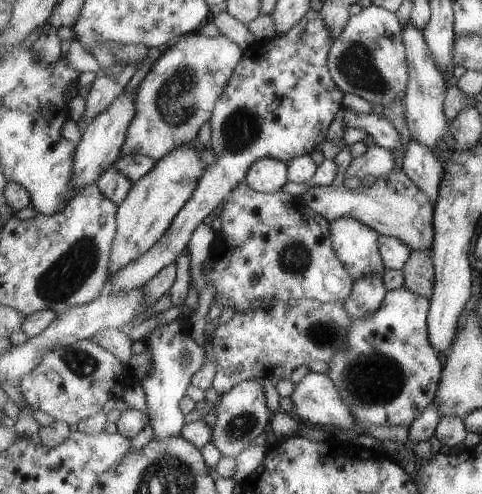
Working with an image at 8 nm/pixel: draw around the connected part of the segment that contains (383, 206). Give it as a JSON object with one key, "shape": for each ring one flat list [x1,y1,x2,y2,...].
{"shape":[[393,169,389,174,378,178,371,186,358,186,354,189,345,188,340,185,335,186,317,186,317,188,309,188,305,194,301,196,302,202,305,202,311,210,325,216,327,220,333,222,341,216,351,216,374,228,380,235,399,238,411,248,411,250,429,250,433,246,433,202,426,193,411,180,404,169]]}

